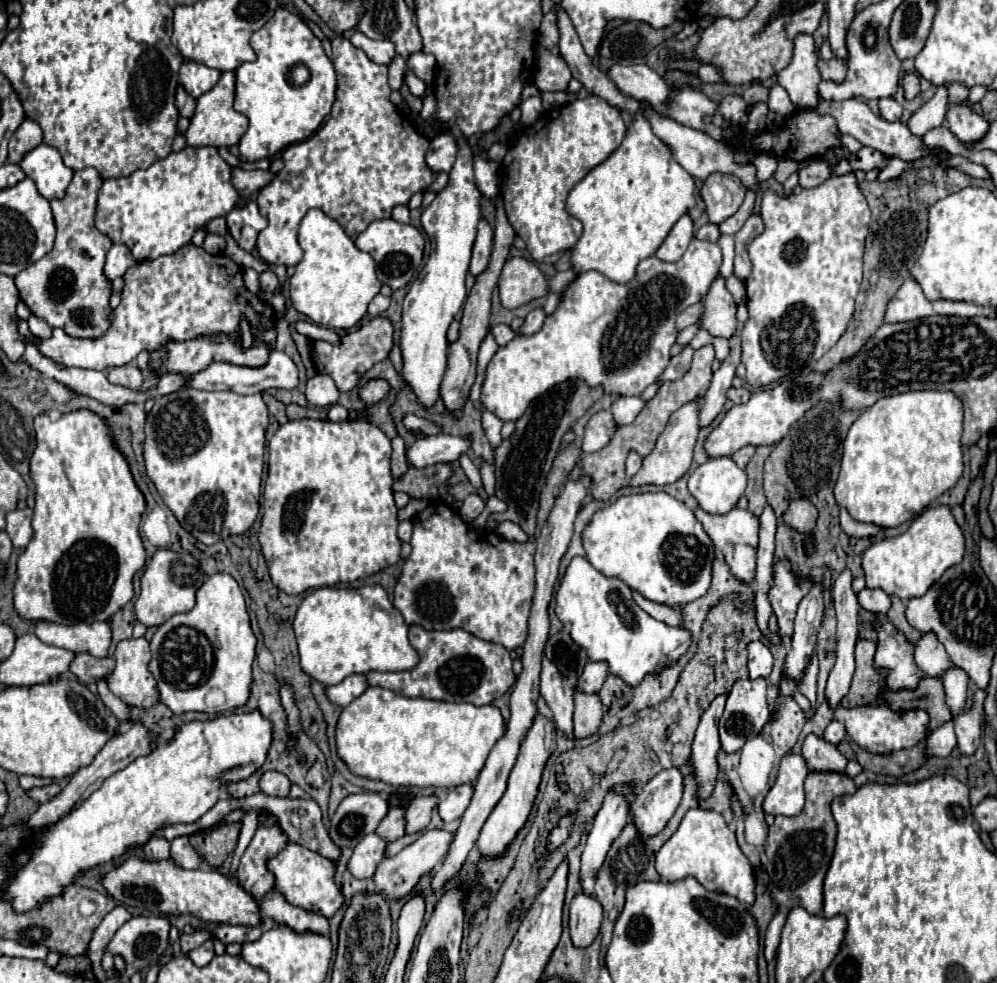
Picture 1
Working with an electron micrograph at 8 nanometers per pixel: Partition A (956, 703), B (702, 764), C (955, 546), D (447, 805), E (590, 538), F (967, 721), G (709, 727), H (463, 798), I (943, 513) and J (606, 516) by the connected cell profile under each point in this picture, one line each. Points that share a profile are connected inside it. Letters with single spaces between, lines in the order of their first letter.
A
B G
C I
D H
E J
F

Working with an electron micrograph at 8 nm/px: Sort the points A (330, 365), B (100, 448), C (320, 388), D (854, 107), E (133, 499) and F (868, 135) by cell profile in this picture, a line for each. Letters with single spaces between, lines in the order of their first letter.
A
B E
C
D F

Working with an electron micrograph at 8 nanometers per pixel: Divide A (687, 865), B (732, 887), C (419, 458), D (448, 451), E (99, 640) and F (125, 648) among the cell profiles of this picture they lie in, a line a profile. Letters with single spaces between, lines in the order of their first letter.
A B
C D
E
F

